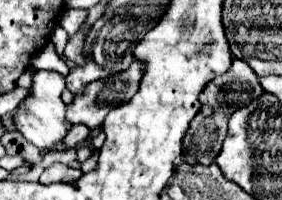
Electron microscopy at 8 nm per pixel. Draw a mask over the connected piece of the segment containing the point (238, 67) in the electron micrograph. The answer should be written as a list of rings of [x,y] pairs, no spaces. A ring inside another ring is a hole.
[[[232,60],[232,66],[226,74],[206,84],[206,88],[200,94],[202,104],[200,111],[212,111],[217,105],[224,106],[224,104],[240,108],[260,98],[262,94],[264,88],[260,86],[260,78],[252,74],[252,68],[248,68],[246,62]]]

